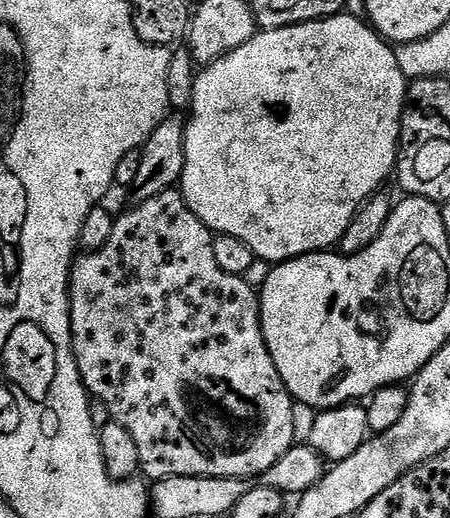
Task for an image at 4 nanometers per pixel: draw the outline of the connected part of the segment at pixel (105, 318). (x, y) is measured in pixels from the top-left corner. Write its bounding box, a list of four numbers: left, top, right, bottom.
[71,191,296,481]

